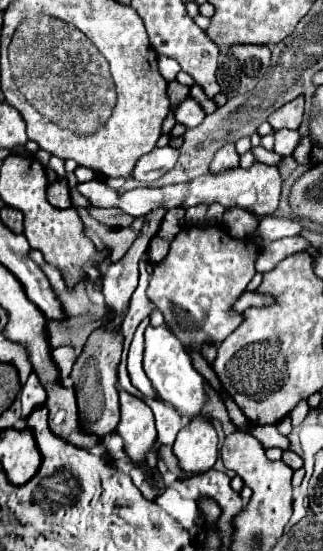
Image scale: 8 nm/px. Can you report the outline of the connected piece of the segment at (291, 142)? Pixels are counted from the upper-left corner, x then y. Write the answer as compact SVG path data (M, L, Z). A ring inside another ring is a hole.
M279 130L275 132L275 152L281 156L291 156L301 140L299 132L293 130Z

